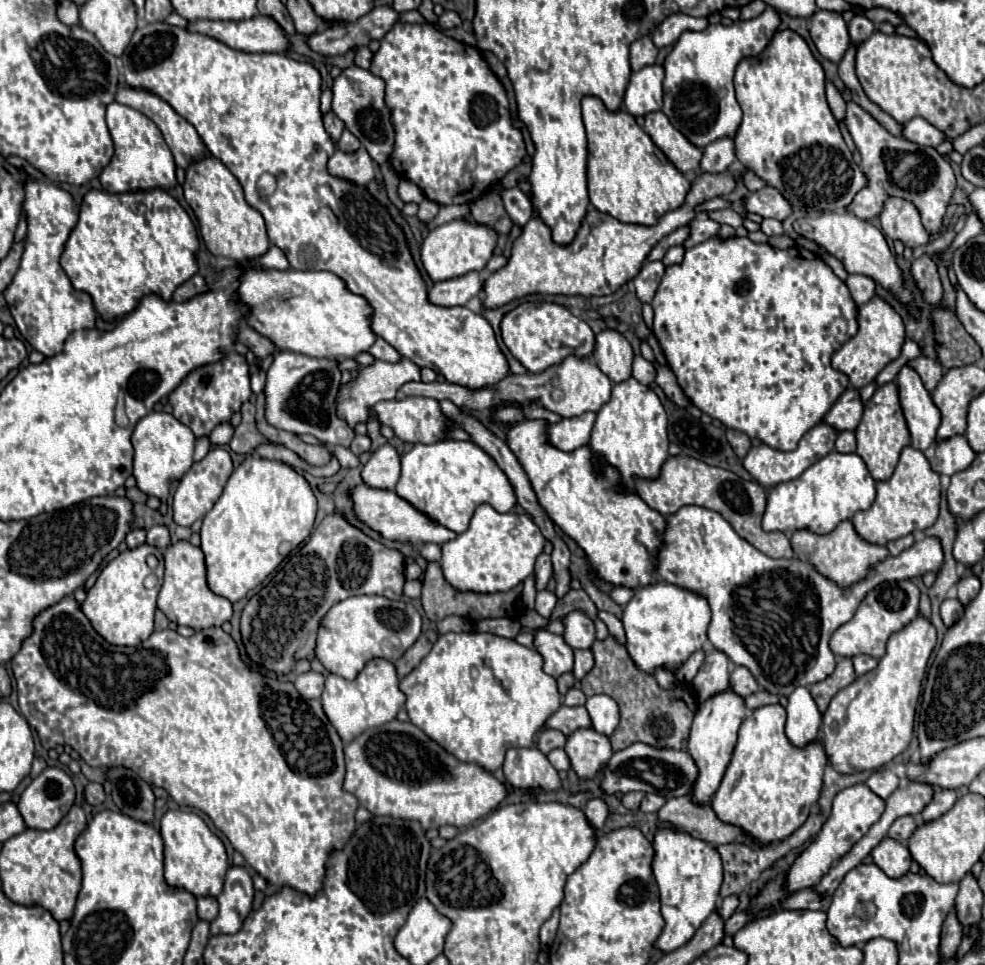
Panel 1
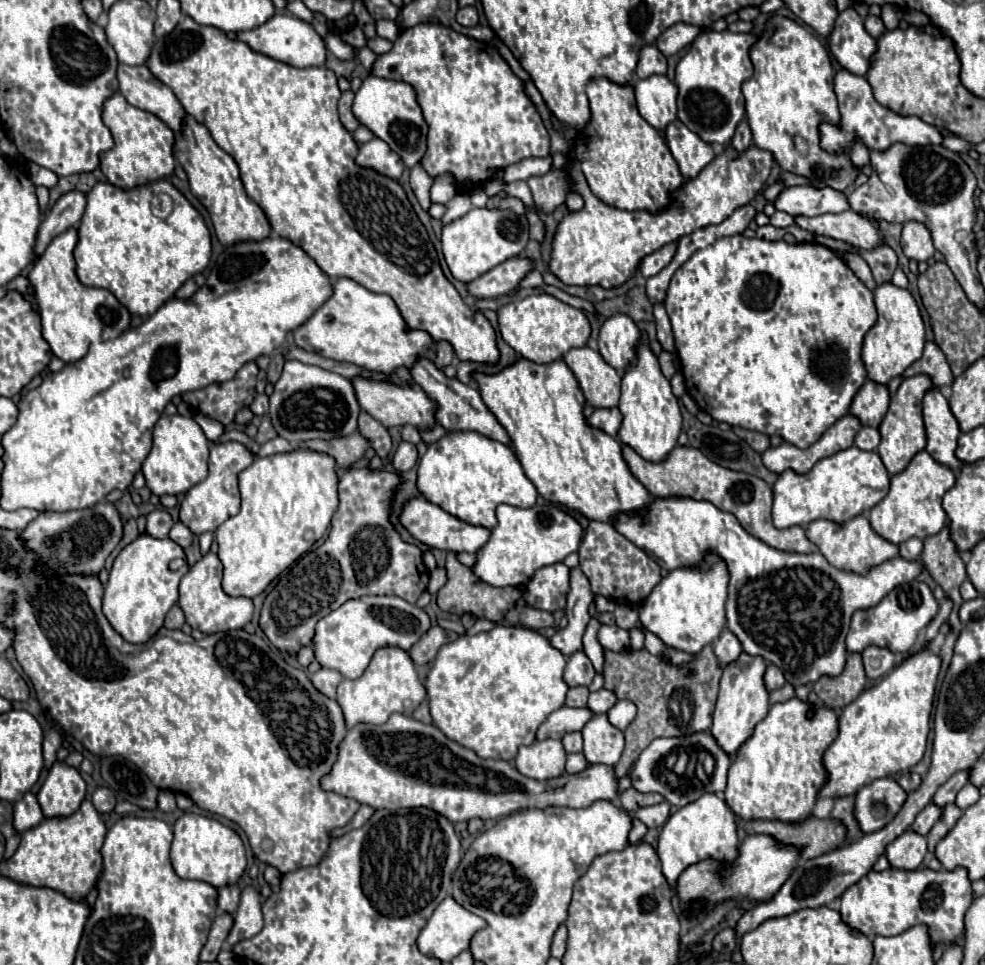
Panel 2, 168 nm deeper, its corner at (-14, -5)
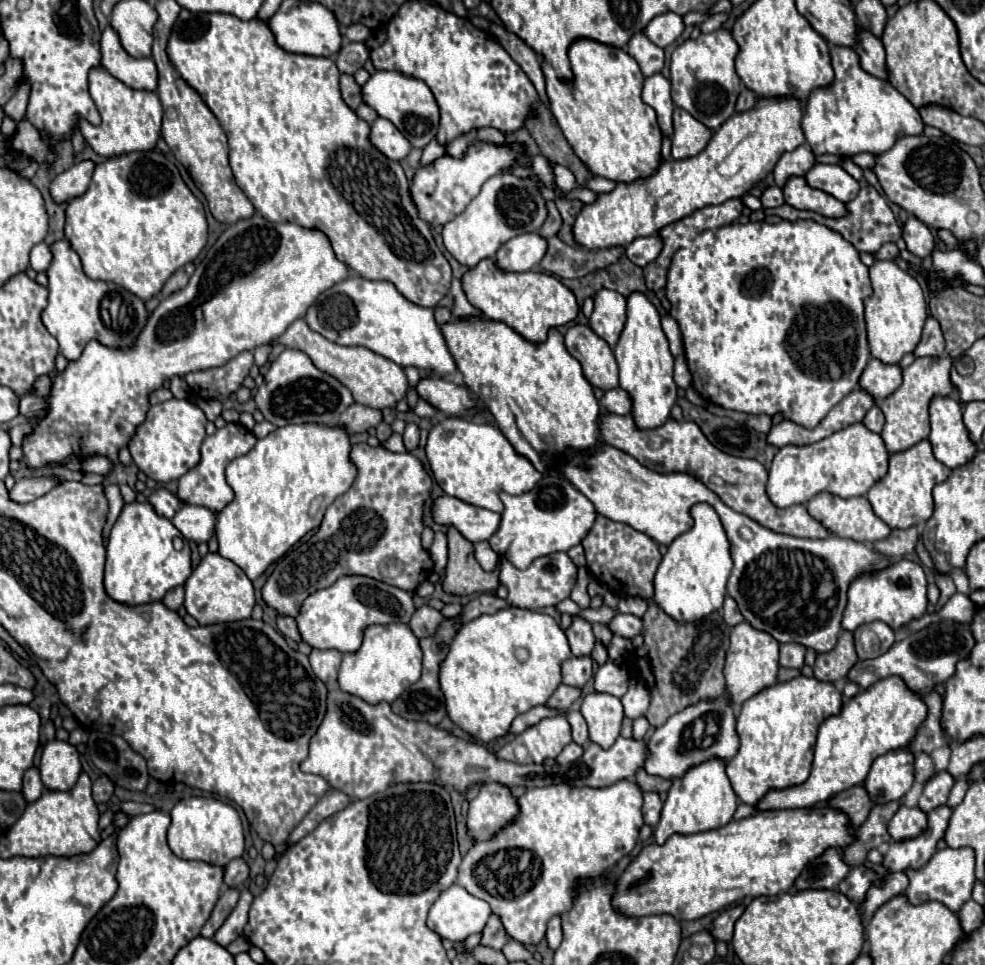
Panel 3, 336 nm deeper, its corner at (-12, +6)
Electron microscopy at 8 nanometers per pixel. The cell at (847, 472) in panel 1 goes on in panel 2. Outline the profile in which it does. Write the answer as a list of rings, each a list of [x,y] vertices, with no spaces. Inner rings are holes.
[[[849,447],[827,459],[821,459],[809,473],[795,475],[783,471],[773,485],[773,525],[789,529],[793,525],[807,527],[811,521],[827,519],[845,523],[869,509],[873,509],[889,491],[889,473],[875,451],[859,451]]]

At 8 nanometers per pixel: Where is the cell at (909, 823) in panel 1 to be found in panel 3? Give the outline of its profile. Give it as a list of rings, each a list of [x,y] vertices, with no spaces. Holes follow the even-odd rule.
[[[947,770],[935,772],[935,776],[925,782],[925,790],[919,798],[919,808],[923,812],[929,812],[937,806],[943,806],[947,802],[947,796],[949,796],[953,784],[955,784],[955,778]]]

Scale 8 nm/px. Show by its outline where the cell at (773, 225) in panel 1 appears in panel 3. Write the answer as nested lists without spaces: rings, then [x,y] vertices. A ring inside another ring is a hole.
[[[771,186],[771,188],[765,188],[763,194],[761,194],[761,204],[763,208],[777,208],[783,204],[783,192],[779,186]]]

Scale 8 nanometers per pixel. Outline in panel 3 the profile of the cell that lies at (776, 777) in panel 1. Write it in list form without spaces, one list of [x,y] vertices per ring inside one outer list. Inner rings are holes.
[[[807,676],[773,684],[745,700],[737,716],[741,746],[727,762],[727,776],[741,802],[757,804],[771,788],[803,784],[811,770],[817,728],[829,716],[839,714],[841,706],[843,698],[833,684]]]

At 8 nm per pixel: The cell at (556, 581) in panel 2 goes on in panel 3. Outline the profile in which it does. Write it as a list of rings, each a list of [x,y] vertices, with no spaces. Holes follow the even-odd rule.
[[[565,552],[541,556],[533,560],[533,564],[525,570],[515,568],[505,556],[499,556],[499,582],[507,586],[509,590],[507,594],[509,606],[519,606],[519,608],[529,608],[529,610],[555,606],[571,594],[575,580],[577,580],[577,566],[571,562],[571,558]]]

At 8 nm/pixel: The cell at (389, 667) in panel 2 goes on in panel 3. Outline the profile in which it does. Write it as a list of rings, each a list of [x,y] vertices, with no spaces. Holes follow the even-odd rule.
[[[403,622],[391,624],[371,624],[363,632],[363,642],[357,652],[343,654],[343,662],[339,668],[339,688],[345,692],[353,692],[363,700],[377,704],[381,700],[393,702],[401,696],[409,684],[415,684],[421,676],[421,648],[419,640]]]

